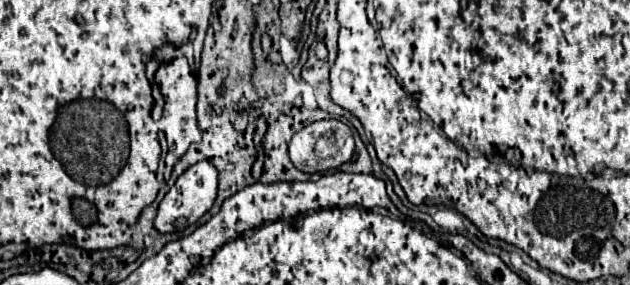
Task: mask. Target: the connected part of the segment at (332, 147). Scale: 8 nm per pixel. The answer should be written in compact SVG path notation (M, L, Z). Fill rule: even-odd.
M319 120L313 122L309 126L305 126L303 130L299 130L291 142L289 142L289 158L293 162L293 166L301 172L307 174L315 174L315 172L327 172L327 170L335 170L341 164L351 160L351 154L355 150L355 142L353 142L353 134L349 130L349 126L345 126L339 120Z

